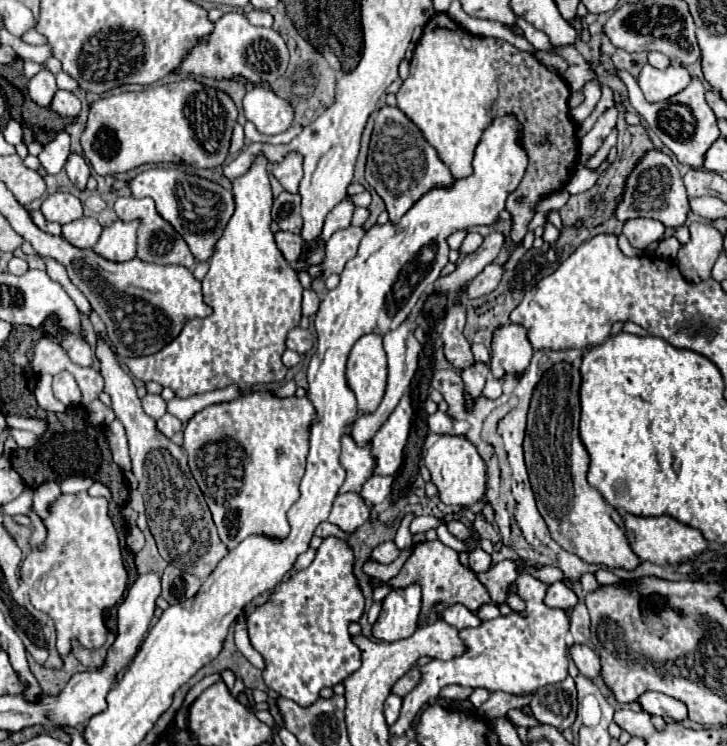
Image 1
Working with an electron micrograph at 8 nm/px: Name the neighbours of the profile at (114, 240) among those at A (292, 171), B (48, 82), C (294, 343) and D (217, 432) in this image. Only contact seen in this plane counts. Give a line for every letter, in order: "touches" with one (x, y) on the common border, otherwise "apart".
A: apart
B: apart
C: apart
D: apart

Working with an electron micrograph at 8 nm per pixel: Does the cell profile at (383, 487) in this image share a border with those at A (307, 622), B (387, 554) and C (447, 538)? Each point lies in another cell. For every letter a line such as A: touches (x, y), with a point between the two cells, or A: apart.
A: apart
B: apart
C: apart

